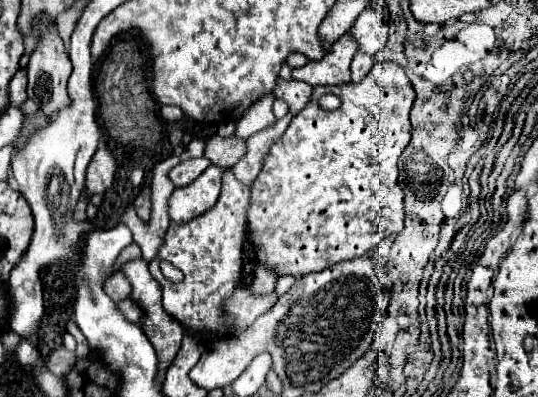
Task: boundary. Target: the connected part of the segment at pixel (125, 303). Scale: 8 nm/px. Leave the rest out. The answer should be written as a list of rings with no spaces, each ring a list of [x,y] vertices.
[[[124,298],[122,302],[118,302],[118,310],[126,316],[128,322],[132,322],[132,324],[136,324],[136,326],[142,326],[144,312],[140,310],[140,306],[138,306],[132,298]]]

